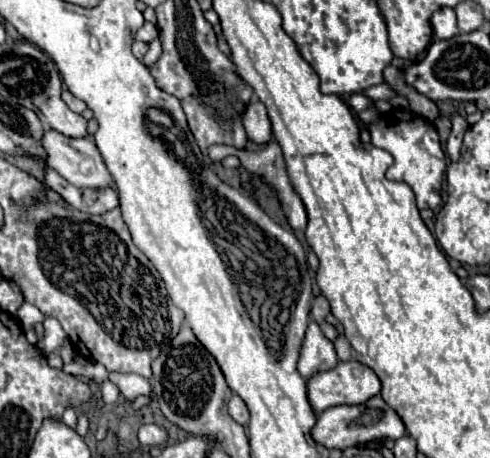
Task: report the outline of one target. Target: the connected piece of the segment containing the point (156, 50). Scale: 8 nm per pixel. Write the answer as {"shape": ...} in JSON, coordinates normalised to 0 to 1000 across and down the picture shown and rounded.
{"shape":[[[320,83],[320,87],[312,87],[312,92],[304,96],[304,114],[296,118],[292,140],[296,140],[296,144],[308,144],[324,122],[329,122],[329,87]]]}

